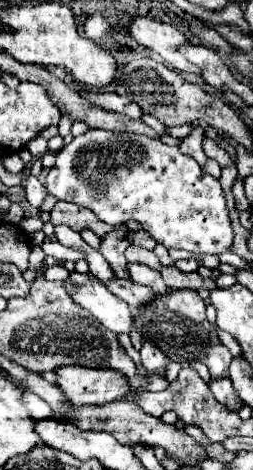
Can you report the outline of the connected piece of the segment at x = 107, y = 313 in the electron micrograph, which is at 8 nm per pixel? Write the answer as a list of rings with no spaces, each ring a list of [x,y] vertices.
[[[85,283],[69,289],[73,303],[89,311],[103,327],[115,333],[131,331],[131,311],[125,301],[115,297],[103,283]]]

